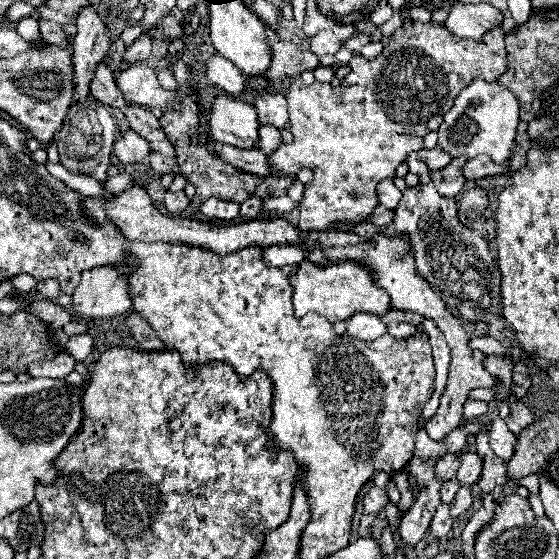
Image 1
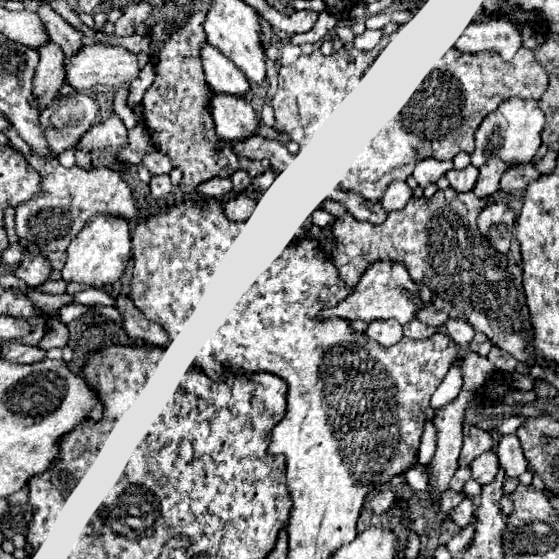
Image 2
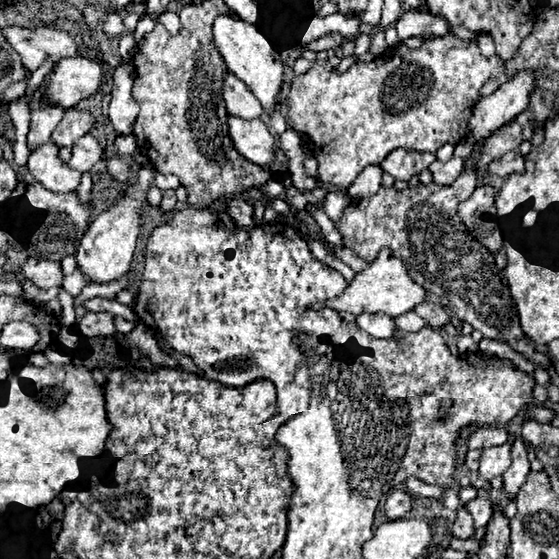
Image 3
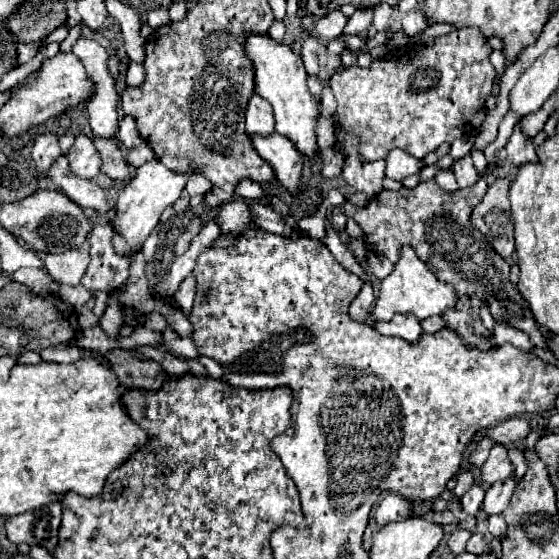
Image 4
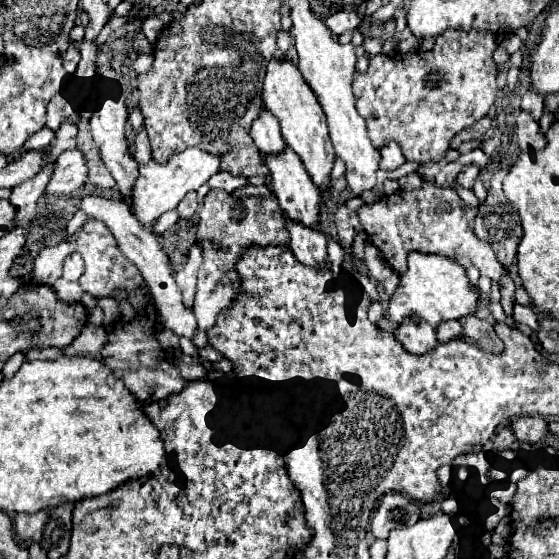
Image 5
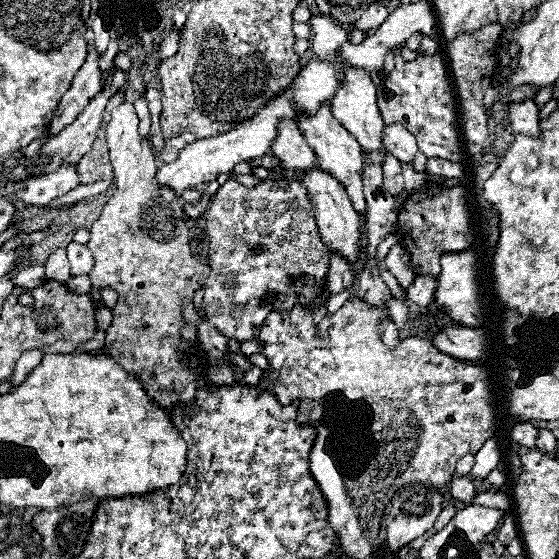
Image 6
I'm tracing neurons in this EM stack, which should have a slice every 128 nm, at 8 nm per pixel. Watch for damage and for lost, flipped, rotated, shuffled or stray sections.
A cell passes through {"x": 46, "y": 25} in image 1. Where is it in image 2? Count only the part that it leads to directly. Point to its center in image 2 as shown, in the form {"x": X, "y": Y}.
{"x": 71, "y": 42}

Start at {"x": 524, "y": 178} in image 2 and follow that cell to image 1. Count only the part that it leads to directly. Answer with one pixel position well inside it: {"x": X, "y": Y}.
{"x": 483, "y": 166}

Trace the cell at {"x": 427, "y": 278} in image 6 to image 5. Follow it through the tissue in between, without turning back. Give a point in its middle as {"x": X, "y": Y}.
{"x": 378, "y": 270}

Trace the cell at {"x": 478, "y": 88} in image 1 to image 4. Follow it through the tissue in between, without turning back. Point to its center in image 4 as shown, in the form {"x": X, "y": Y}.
{"x": 527, "y": 96}

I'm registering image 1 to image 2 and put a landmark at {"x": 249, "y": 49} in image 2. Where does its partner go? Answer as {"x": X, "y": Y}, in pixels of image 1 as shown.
{"x": 267, "y": 67}

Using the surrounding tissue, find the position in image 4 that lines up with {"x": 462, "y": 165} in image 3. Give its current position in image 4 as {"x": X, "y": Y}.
{"x": 473, "y": 164}

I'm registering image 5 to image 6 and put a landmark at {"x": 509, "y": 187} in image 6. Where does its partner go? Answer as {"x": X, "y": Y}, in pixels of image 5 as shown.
{"x": 527, "y": 182}

